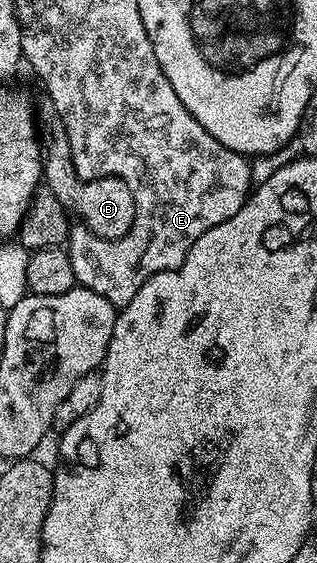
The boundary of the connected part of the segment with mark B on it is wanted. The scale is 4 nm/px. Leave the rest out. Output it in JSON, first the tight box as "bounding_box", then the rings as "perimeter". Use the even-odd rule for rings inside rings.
{"bounding_box":[36,100,136,239],"perimeter":[[[42,100],[42,103],[37,103],[36,114],[40,119],[41,143],[44,151],[42,172],[45,189],[53,192],[67,211],[77,221],[79,218],[94,233],[95,239],[122,238],[132,228],[136,216],[136,200],[132,196],[132,188],[128,188],[128,184],[124,184],[124,180],[119,178],[109,180],[81,178],[72,164],[72,152],[66,129],[54,105],[48,100]]]}

